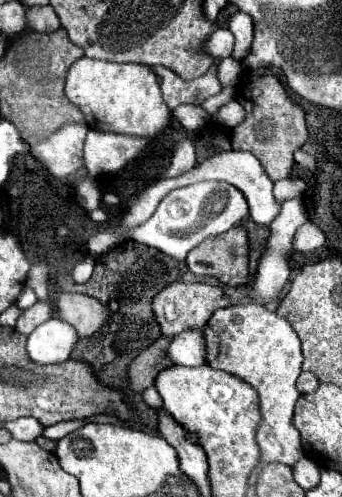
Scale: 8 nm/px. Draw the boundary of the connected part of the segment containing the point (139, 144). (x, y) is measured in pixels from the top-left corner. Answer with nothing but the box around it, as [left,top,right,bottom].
[85,129,151,175]

